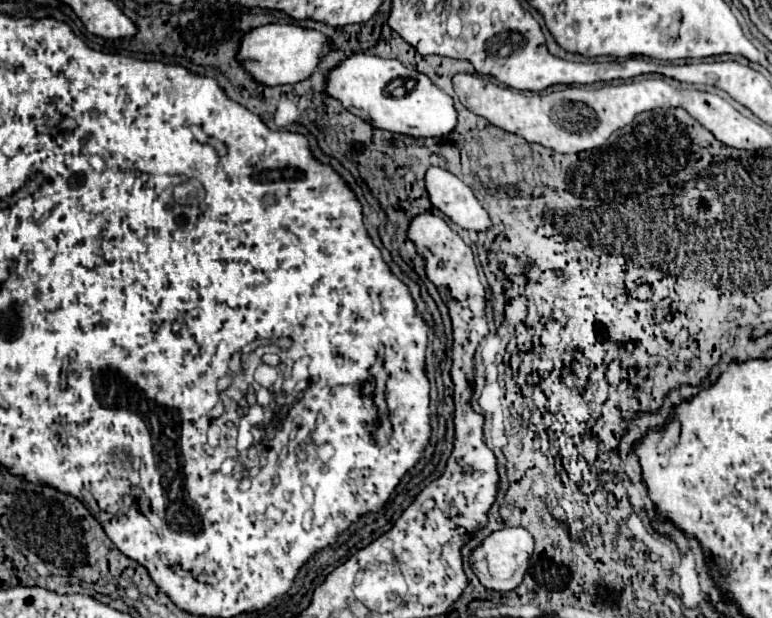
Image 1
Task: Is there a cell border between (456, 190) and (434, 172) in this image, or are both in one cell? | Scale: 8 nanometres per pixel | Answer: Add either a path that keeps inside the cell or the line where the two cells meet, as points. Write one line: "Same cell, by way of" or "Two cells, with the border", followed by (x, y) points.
Same cell, by way of (447, 185)

